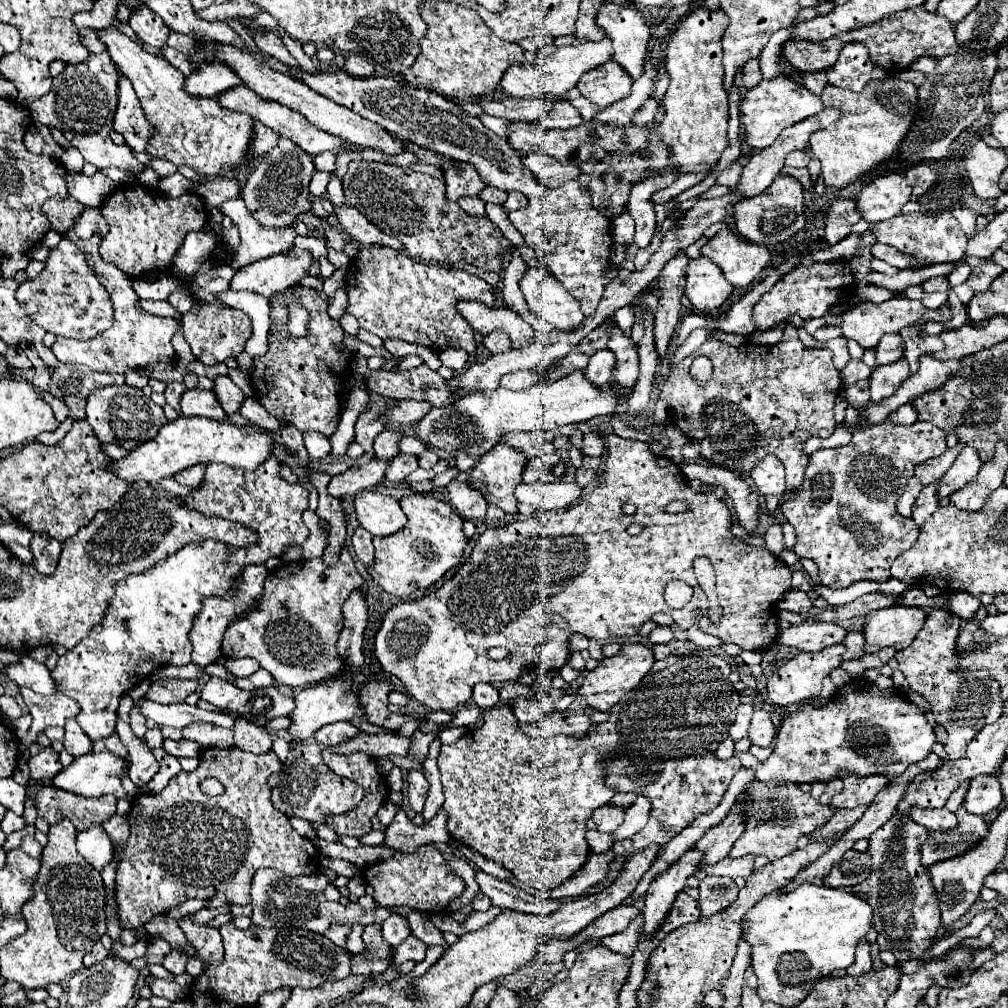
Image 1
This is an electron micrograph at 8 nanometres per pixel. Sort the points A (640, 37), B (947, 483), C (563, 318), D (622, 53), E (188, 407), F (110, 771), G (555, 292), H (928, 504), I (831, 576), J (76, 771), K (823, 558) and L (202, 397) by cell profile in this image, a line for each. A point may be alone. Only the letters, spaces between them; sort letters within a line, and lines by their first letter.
A D
B
C G
E L
F J
H
I K

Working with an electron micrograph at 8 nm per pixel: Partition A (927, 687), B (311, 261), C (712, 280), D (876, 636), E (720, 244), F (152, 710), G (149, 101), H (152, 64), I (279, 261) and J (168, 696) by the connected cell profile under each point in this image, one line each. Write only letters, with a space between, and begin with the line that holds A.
A
B I
C
D
E
F
G H
J

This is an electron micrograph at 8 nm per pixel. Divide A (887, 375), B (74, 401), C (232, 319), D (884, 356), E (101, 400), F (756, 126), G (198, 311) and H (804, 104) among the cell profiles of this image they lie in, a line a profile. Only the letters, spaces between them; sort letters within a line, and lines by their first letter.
A
B
C G
D
E
F H

